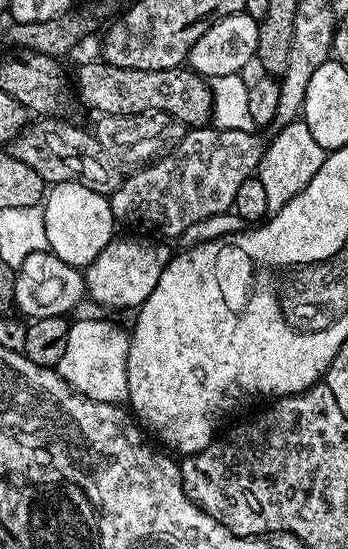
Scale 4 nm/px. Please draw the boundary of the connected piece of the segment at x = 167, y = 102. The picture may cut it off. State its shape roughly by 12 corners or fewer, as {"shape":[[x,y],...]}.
{"shape":[[189,66],[78,71],[82,103],[105,115],[162,111],[211,122],[213,93]]}

